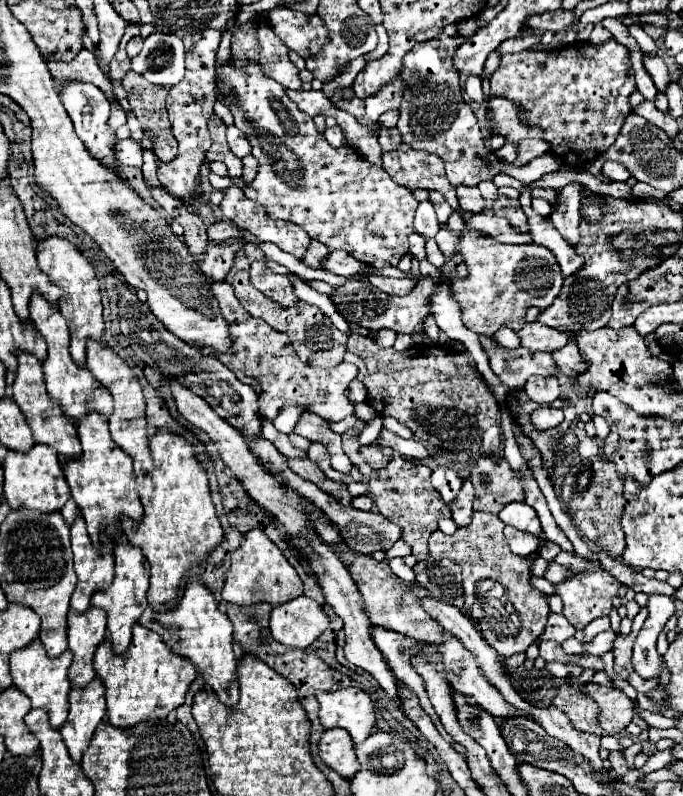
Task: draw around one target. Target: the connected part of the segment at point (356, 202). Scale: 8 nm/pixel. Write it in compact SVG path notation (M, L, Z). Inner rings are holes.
M228 58L216 66L216 88L222 94L220 100L234 114L234 126L246 134L252 144L252 156L260 164L258 176L244 186L248 198L262 204L272 218L294 222L330 250L346 250L370 266L390 266L390 262L398 262L408 252L408 236L414 232L414 212L418 206L408 188L396 184L382 168L366 162L358 150L350 146L330 146L326 138L316 132L314 120L288 100L282 84L262 74L262 66L254 66L254 62L234 66L234 58Z

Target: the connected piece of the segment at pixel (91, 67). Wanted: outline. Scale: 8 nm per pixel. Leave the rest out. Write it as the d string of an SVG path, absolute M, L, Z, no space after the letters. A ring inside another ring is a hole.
M84 48L72 62L48 62L48 68L56 84L62 85L73 80L91 82L98 86L114 104L120 104L114 96L112 80L100 70L93 53Z

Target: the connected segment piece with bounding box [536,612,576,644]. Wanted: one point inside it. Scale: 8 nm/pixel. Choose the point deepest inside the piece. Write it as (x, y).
(558, 628)

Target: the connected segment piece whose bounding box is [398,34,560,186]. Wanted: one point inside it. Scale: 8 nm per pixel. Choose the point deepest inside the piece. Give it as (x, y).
(433, 117)

